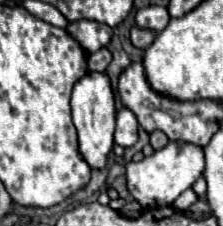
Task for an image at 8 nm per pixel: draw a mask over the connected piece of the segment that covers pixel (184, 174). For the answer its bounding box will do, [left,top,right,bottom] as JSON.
[115,142,203,208]

